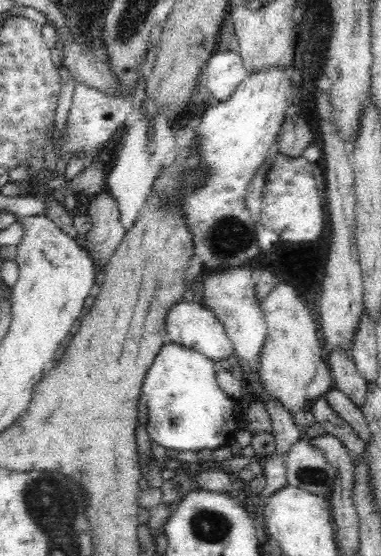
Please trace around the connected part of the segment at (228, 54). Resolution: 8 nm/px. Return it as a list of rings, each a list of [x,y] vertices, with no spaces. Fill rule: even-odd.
[[[234,51],[215,52],[207,59],[205,70],[202,70],[202,72],[205,72],[205,76],[207,76],[209,92],[217,100],[227,100],[233,94],[237,85],[247,76],[247,69],[243,66],[239,52]]]

